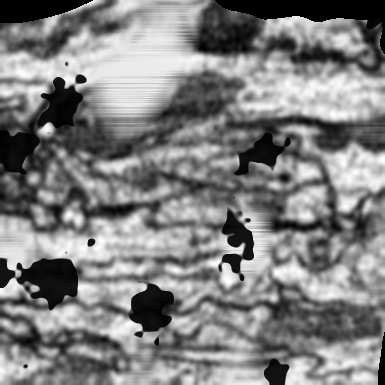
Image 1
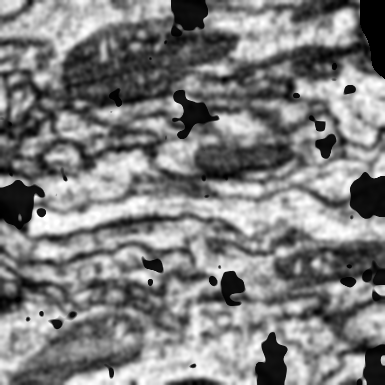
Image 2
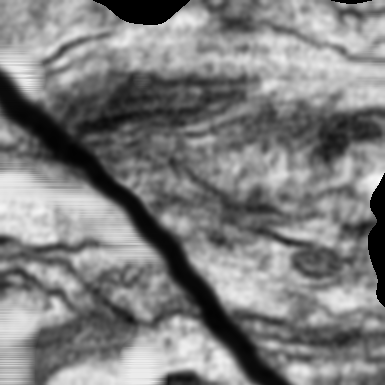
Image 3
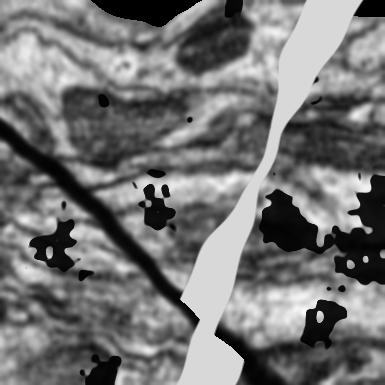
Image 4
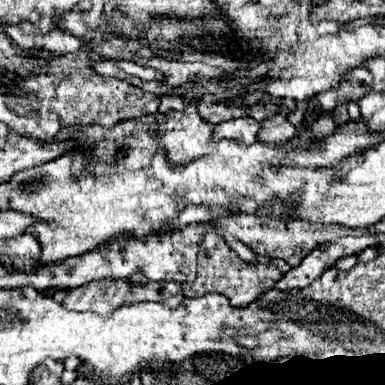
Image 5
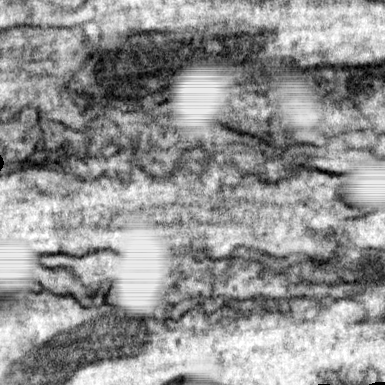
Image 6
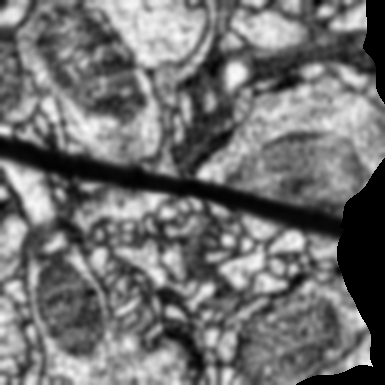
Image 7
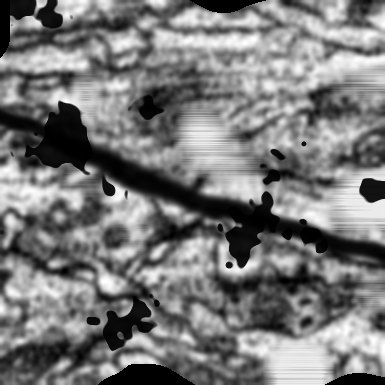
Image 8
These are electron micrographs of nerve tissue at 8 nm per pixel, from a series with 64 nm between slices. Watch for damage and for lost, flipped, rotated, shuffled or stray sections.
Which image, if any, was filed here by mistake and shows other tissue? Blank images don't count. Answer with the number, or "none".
7

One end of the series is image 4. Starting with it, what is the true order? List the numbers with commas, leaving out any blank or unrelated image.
4, 2, 1, 6, 3, 5, 8

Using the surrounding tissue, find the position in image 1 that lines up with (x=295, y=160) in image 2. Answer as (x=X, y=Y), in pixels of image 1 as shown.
(x=285, y=217)

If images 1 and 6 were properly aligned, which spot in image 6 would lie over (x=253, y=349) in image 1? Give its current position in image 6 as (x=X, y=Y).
(x=292, y=296)

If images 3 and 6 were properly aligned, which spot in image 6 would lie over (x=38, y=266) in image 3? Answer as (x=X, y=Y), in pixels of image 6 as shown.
(x=42, y=272)

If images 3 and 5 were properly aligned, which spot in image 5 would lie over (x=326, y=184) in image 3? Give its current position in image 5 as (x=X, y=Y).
(x=19, y=116)

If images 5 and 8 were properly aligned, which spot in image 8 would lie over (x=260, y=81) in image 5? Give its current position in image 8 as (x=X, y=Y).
(x=130, y=144)

